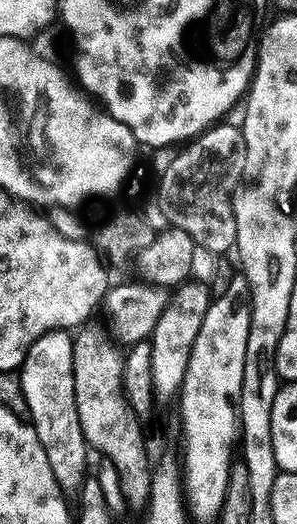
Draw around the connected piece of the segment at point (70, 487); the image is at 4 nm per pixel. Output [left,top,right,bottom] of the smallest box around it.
[18,330,88,496]

